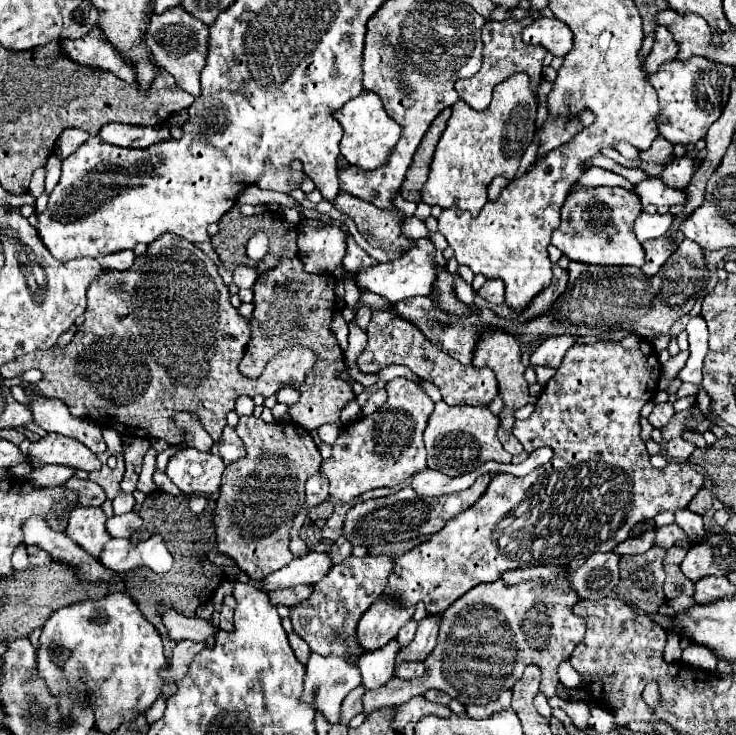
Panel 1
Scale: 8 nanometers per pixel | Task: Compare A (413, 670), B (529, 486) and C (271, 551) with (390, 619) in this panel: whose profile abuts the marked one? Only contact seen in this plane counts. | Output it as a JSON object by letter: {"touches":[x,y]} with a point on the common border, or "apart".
{"A":"apart","B":{"touches":[397,603]},"C":"apart"}

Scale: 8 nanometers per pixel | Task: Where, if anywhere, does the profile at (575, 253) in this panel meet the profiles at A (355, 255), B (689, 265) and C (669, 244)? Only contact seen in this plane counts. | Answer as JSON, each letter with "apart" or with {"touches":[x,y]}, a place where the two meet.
{"A":"apart","B":{"touches":[604,265]},"C":{"touches":[644,255]}}

